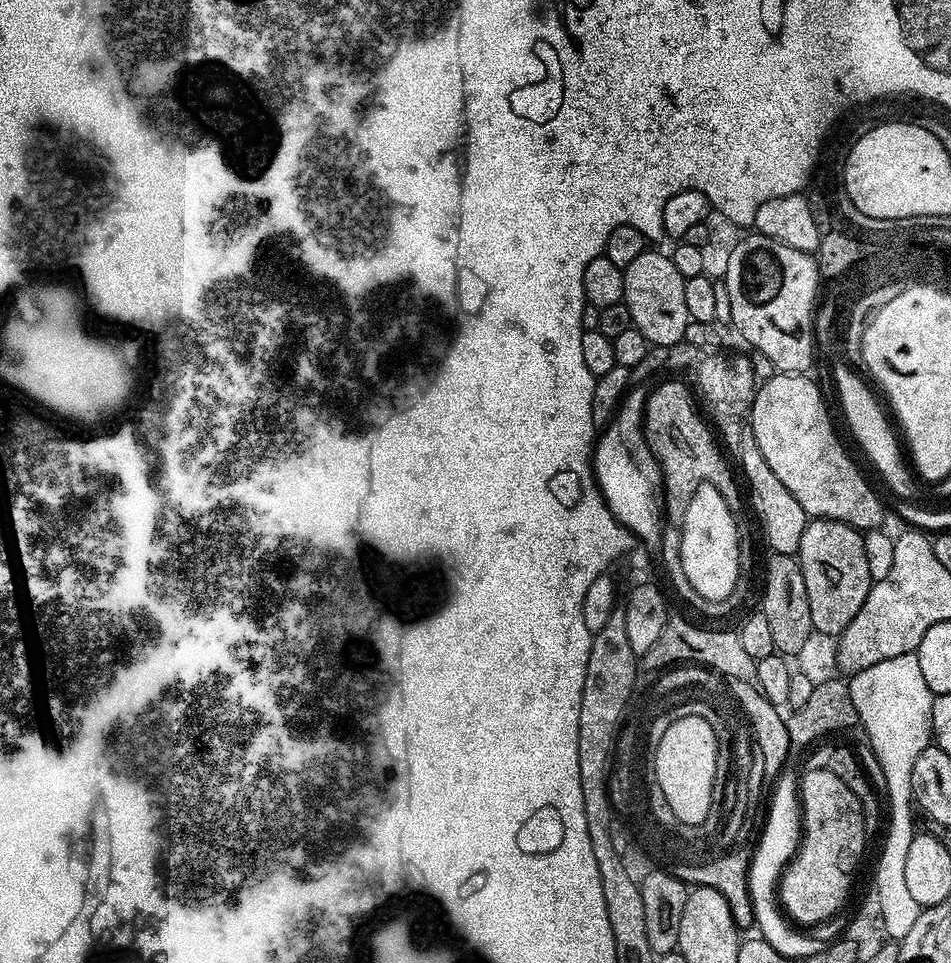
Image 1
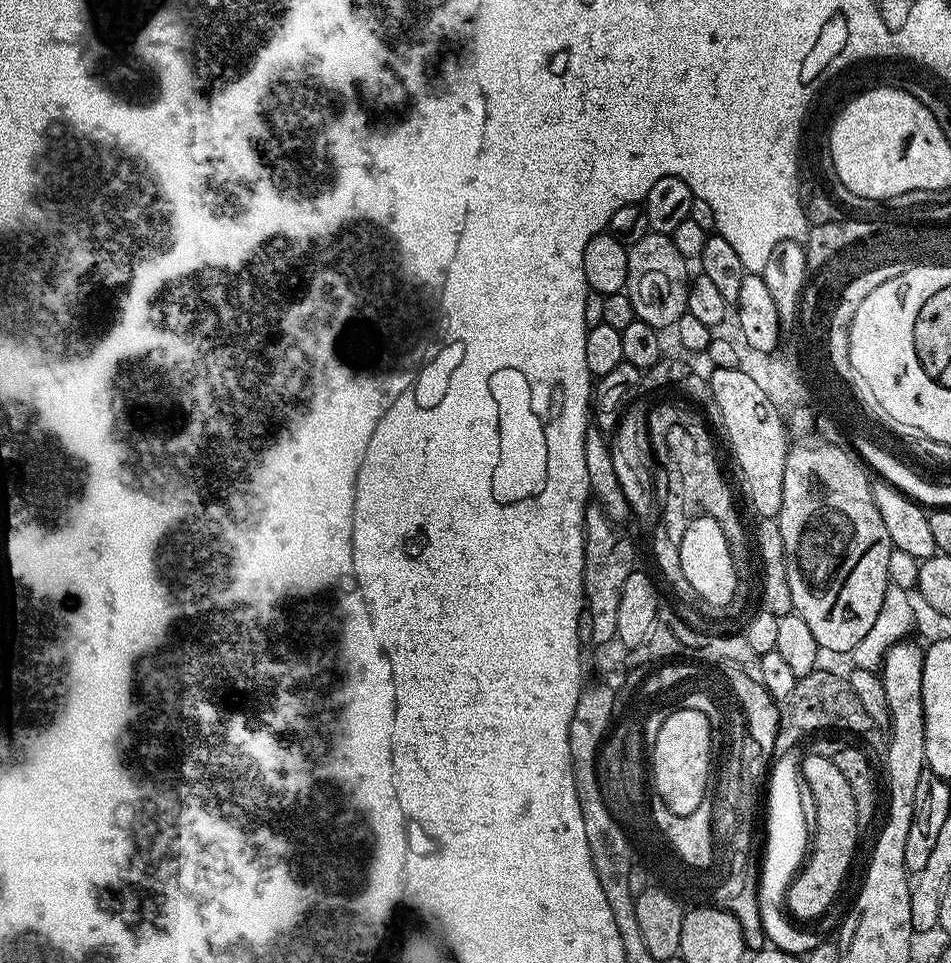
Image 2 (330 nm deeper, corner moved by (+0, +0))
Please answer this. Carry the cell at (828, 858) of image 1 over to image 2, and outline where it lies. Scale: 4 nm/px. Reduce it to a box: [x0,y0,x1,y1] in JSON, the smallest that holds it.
[786,755,862,922]

